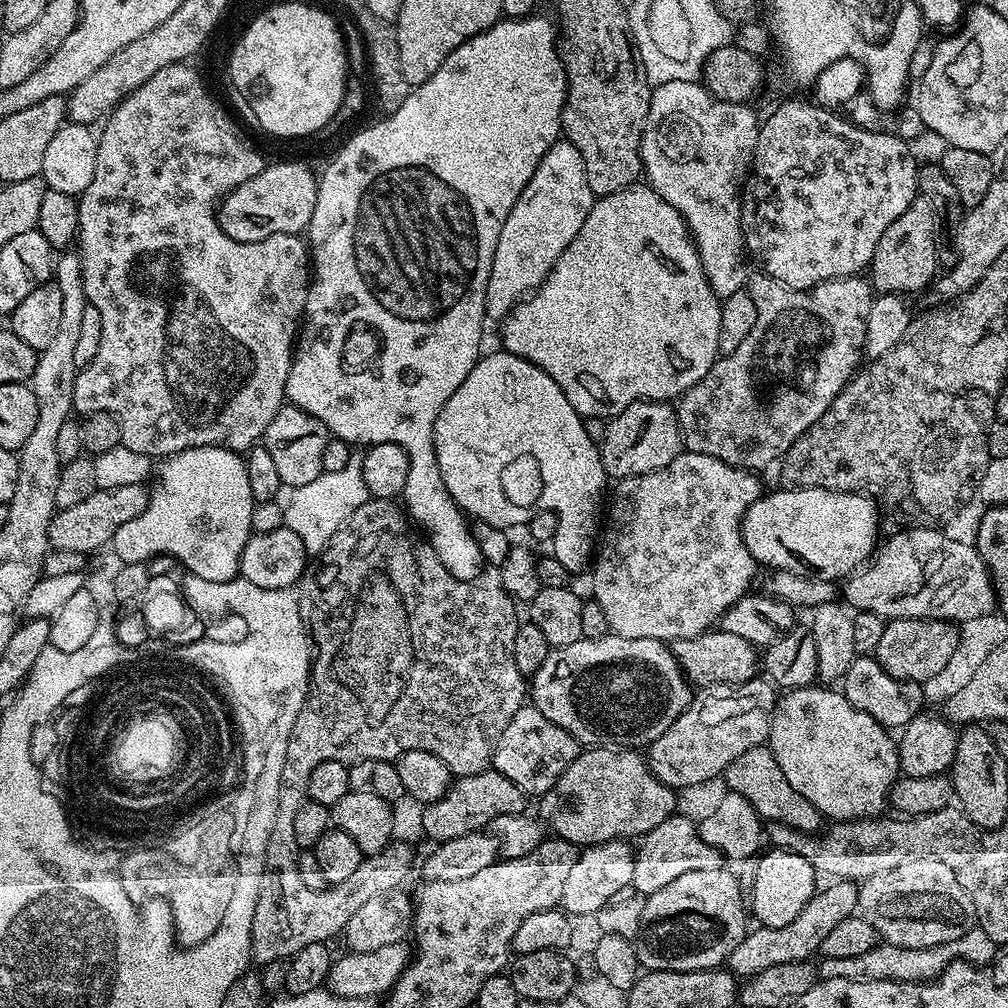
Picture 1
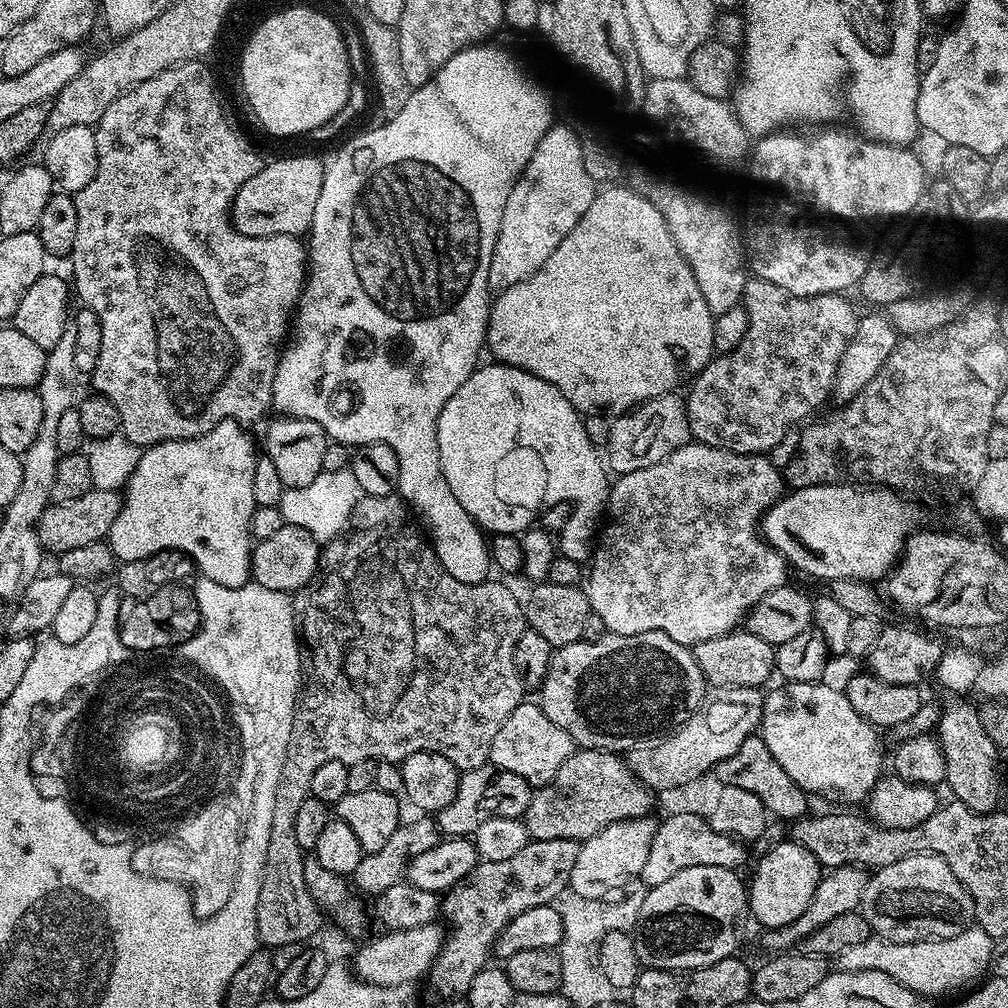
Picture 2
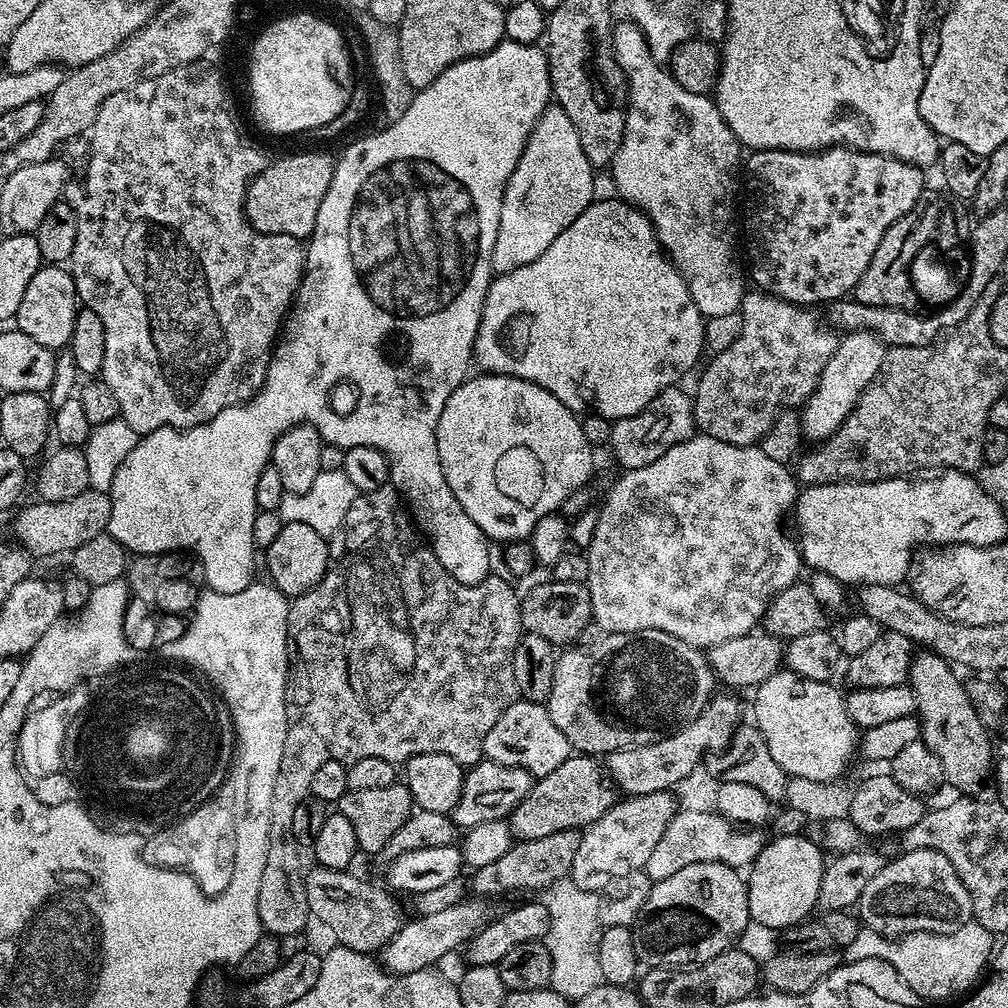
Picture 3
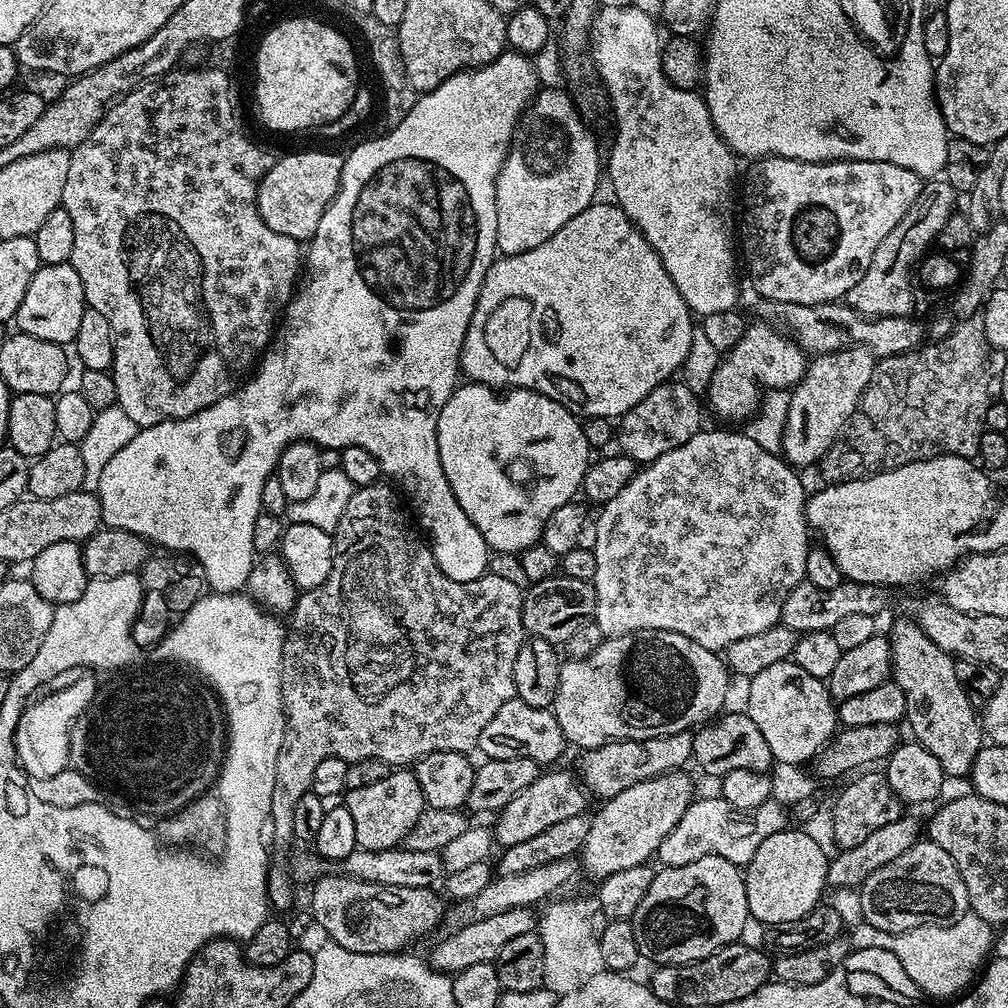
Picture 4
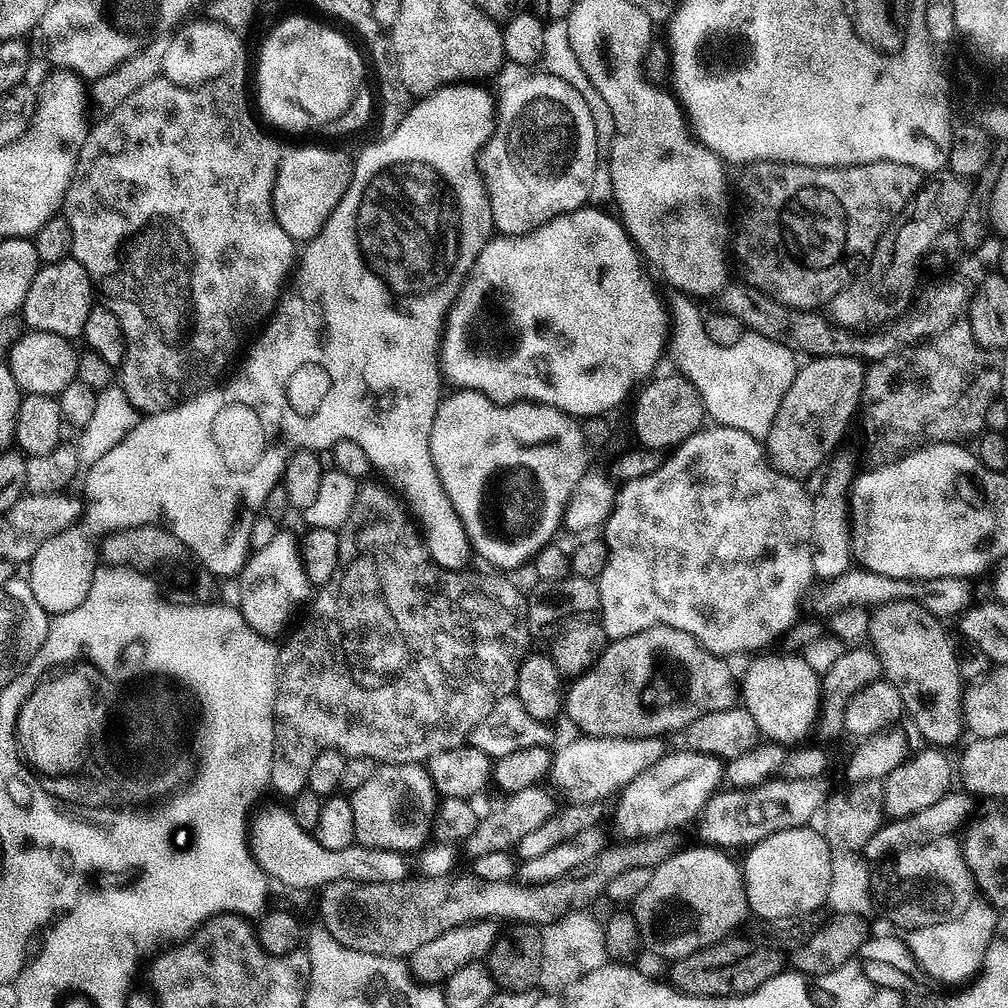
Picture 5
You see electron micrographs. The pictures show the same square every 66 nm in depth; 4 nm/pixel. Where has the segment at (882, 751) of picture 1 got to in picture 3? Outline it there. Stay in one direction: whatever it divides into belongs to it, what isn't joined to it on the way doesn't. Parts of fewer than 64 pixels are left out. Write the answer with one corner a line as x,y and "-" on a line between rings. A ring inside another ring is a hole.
781,670
770,674
754,690
754,726
762,734
774,762
788,777
830,783
845,775
848,763
858,752
858,729
846,714
845,693
826,680
811,680

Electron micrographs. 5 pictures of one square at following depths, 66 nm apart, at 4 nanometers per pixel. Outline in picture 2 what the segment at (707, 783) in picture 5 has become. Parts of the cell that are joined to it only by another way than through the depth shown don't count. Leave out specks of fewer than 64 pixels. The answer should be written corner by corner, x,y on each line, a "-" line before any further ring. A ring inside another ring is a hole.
649,814
639,816
637,820
619,820
606,826
606,830
598,830
598,834
594,834
589,840
583,841
578,850
578,862
574,862
574,870
568,879
570,891
582,898
600,900
607,897
613,888
621,888
626,882
637,879
642,866
646,866
646,854
650,854
650,842
656,833
658,820
654,817
655,815

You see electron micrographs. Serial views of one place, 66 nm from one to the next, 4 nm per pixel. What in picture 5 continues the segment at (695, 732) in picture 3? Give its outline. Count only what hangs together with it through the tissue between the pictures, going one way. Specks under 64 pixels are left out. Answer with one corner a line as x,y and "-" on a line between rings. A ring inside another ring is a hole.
580,734
577,737
577,740
568,740
560,749
555,749
546,780
561,797
568,796
564,798
578,804
595,804
604,802
607,796
615,797
625,784
666,754
665,741
654,736
629,738

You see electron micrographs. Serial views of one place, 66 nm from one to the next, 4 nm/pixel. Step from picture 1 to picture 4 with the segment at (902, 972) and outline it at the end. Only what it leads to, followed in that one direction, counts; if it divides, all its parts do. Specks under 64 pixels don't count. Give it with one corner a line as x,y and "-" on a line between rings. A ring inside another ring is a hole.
970,910
953,924
918,926
905,932
883,932
863,922
857,924
850,935
853,949
890,950
890,954
902,962
902,970
910,974
910,982
914,982
914,986
918,986
925,997
937,996
945,1001
959,997
977,979
994,947
993,925
987,924

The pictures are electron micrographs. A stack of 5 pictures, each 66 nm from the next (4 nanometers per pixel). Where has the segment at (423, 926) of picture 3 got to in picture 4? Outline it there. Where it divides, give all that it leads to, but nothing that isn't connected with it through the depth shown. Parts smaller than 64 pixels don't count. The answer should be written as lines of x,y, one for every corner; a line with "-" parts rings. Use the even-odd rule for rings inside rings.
567,856
566,858
558,858
554,862
546,862
542,866
534,866
534,870
526,870
522,874
497,875
489,882
489,885
484,890
479,891
474,897
453,903
445,911
442,921
443,927
449,933
457,932
458,929
464,926
470,926
472,922
482,922
482,918
490,918
494,914
502,914
506,910
532,908
540,903
540,905
543,905
549,898
555,897
559,893
556,891
576,871
579,873
581,868
581,861
576,856

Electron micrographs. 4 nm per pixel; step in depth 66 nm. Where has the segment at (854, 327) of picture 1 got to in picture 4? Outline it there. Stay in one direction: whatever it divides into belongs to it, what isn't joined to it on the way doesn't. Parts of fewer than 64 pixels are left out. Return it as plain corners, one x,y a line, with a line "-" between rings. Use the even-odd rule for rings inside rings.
768,322
756,323
760,324
749,323
745,327
738,346
730,349
723,359
717,363
711,376
707,377
708,400
706,396
706,404
707,407
708,404
712,407
713,414
720,420
741,420
741,422
747,422
753,419
756,413
760,411
762,407
762,391
760,392
760,380
756,376
768,376
769,385
767,387
772,390
791,389
804,377
806,367
806,353
804,349
792,339
791,335
785,334
779,327
773,326

